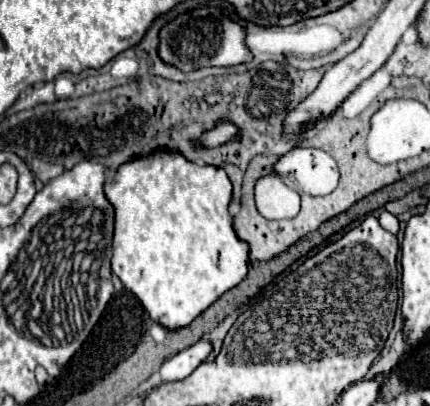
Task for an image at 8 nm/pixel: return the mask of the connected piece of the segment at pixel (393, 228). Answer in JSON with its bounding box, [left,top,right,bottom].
[379,210,399,234]

